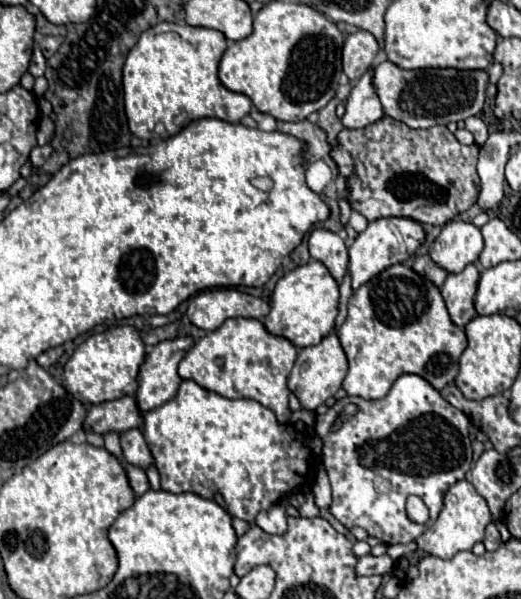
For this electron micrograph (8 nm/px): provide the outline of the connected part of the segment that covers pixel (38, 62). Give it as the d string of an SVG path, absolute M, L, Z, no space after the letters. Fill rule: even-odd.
M35 47L35 51L33 51L33 59L31 59L31 65L29 65L29 73L33 77L39 77L39 75L45 73L45 57L43 57L43 53L41 53L39 47Z

